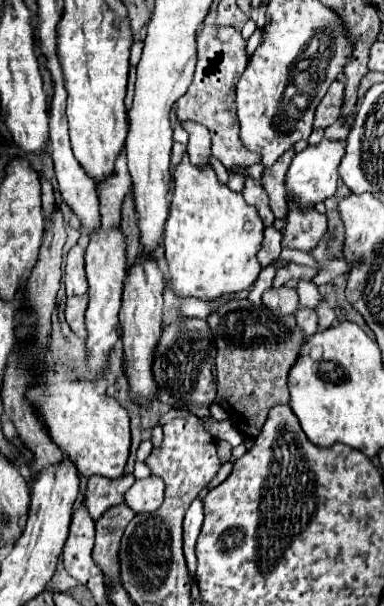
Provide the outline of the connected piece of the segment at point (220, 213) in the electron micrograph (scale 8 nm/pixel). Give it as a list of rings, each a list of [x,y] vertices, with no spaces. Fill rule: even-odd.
[[[187,155],[177,165],[173,177],[175,177],[175,193],[171,201],[171,213],[165,223],[165,241],[163,241],[167,269],[169,269],[167,289],[171,289],[177,297],[197,297],[203,301],[217,301],[223,295],[233,295],[243,289],[249,289],[261,273],[257,251],[261,249],[265,225],[257,215],[257,211],[245,203],[241,193],[233,193],[229,187],[221,185],[211,167],[203,169],[193,167]]]

